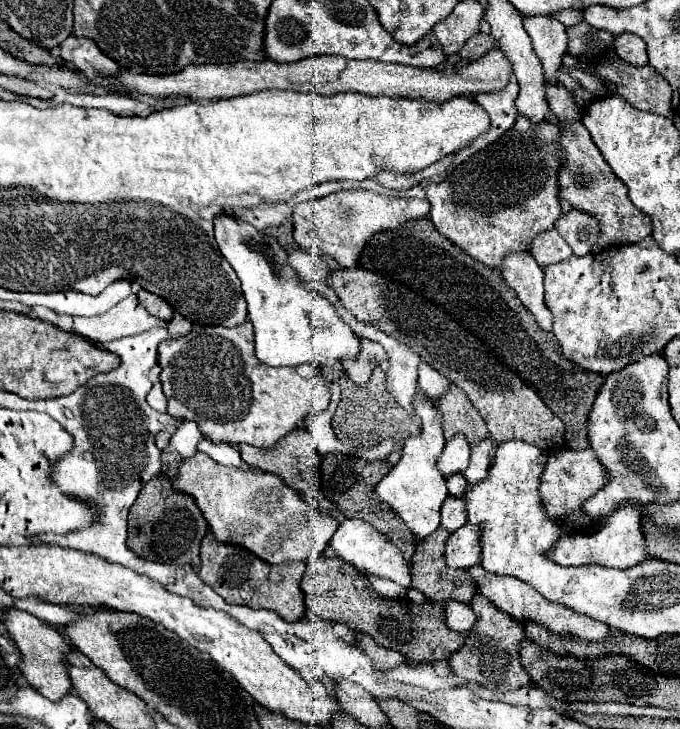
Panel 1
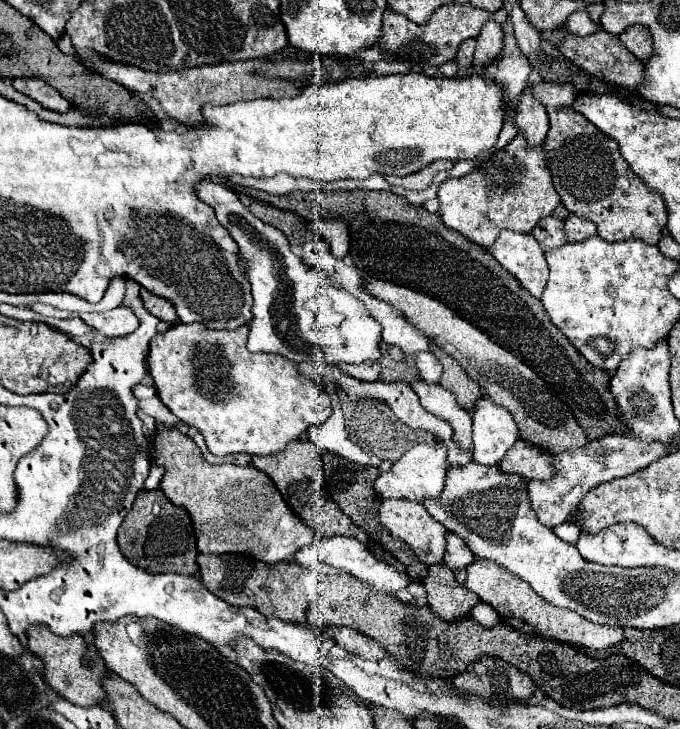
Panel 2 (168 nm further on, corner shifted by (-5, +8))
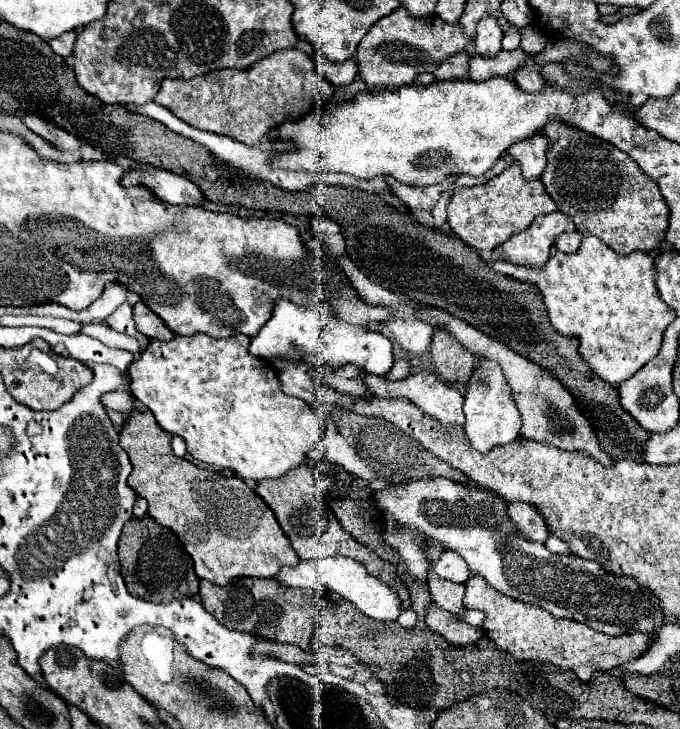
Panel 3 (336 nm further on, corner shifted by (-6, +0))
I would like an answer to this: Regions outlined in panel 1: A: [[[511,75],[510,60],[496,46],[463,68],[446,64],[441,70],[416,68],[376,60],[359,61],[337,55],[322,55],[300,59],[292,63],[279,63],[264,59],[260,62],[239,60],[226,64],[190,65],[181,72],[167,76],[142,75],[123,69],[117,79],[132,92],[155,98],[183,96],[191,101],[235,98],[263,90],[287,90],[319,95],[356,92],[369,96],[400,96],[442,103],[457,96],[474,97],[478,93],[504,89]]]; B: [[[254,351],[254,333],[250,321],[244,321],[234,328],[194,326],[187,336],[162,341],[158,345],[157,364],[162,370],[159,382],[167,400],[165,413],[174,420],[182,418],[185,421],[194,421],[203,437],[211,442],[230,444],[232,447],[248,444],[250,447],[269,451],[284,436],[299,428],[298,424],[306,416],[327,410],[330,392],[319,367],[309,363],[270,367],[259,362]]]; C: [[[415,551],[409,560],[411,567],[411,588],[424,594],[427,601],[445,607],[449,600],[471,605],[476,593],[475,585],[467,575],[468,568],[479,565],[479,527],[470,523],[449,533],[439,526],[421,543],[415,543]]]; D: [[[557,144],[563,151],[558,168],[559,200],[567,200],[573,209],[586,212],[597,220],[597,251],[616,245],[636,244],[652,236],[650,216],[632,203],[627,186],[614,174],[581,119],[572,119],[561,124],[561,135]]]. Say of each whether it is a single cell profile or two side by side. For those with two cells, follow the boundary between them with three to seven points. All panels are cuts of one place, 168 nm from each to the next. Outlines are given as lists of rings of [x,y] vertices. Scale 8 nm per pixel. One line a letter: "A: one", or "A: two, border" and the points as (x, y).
A: one
B: one
C: two, border (450, 533), (445, 540), (442, 558), (451, 568), (463, 568), (466, 571)
D: one

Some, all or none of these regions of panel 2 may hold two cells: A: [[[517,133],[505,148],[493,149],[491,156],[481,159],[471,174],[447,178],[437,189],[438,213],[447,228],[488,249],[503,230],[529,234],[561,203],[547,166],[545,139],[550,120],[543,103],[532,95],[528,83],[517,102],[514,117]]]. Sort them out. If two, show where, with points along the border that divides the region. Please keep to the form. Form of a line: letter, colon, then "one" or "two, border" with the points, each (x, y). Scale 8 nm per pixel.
A: two, border (517, 132), (523, 136), (529, 146), (536, 146), (539, 143), (543, 144)

